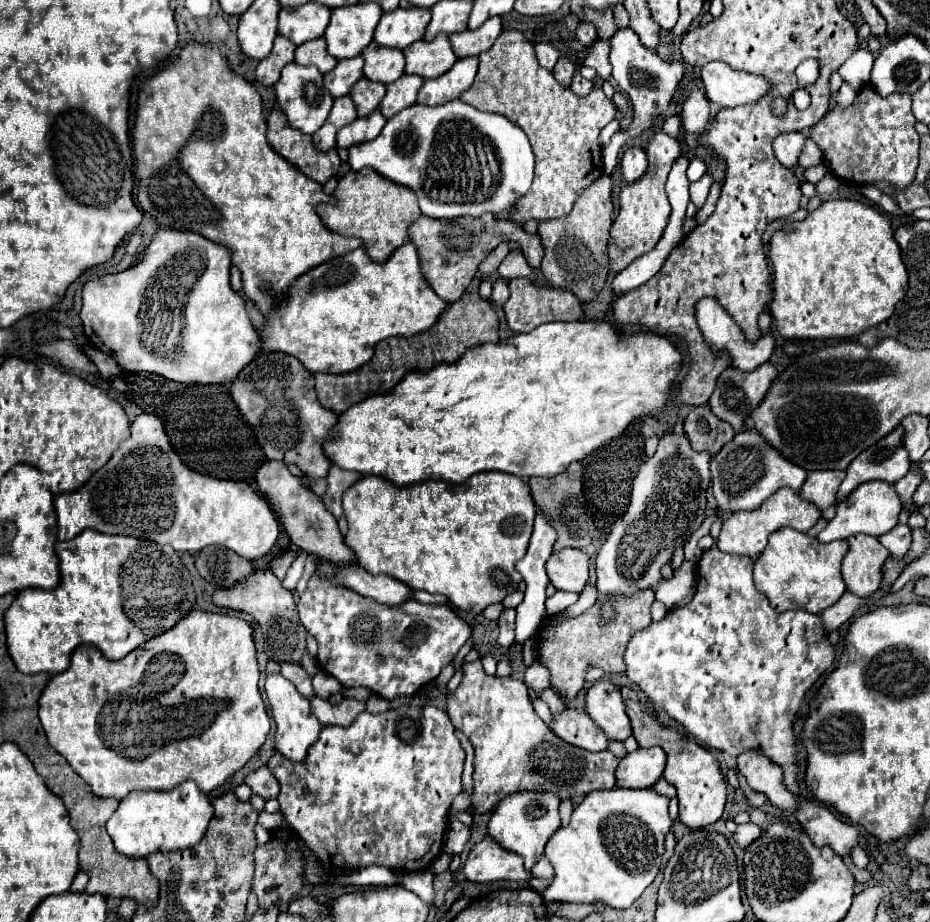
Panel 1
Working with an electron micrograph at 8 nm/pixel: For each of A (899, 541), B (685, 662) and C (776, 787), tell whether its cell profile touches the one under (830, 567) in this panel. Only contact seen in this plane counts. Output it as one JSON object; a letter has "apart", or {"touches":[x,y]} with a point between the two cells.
{"A":"apart","B":{"touches":[769,600]},"C":"apart"}

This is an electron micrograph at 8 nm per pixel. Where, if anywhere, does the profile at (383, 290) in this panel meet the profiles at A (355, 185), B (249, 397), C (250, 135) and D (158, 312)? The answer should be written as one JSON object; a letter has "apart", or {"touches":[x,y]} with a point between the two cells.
{"A":{"touches":[385,260]},"B":{"touches":[292,356]},"C":{"touches":[309,270]},"D":{"touches":[262,343]}}

